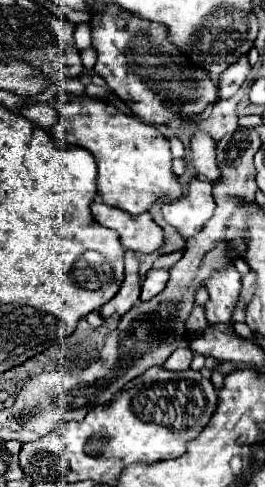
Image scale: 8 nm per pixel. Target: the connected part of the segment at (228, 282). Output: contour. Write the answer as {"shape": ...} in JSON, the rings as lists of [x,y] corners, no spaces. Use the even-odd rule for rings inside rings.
{"shape":[[[234,266],[226,268],[224,276],[210,276],[204,284],[208,288],[210,300],[206,302],[206,318],[210,324],[228,324],[234,304],[240,294],[240,274]]]}

